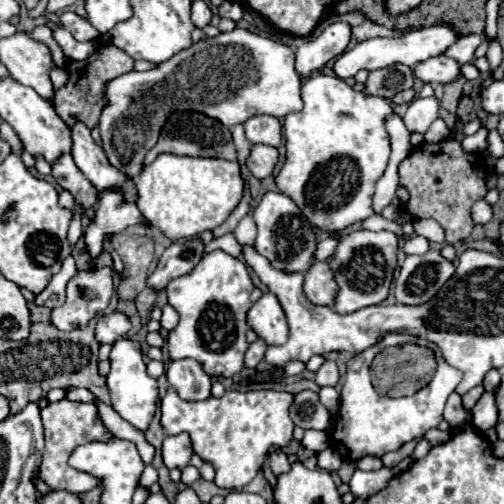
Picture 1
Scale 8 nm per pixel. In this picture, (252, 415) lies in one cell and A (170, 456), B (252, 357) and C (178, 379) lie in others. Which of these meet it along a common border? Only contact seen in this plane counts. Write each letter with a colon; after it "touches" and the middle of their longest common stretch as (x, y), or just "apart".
A: touches (189, 438)
B: apart
C: touches (188, 399)

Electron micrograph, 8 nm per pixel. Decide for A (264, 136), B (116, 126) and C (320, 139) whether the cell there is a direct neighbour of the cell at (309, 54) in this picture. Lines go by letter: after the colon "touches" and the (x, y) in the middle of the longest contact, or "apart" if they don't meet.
A: apart
B: touches (294, 66)
C: touches (310, 75)

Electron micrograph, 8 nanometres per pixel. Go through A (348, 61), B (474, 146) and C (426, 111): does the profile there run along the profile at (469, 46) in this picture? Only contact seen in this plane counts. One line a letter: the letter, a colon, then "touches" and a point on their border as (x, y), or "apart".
A: touches (450, 45)
B: apart
C: apart

